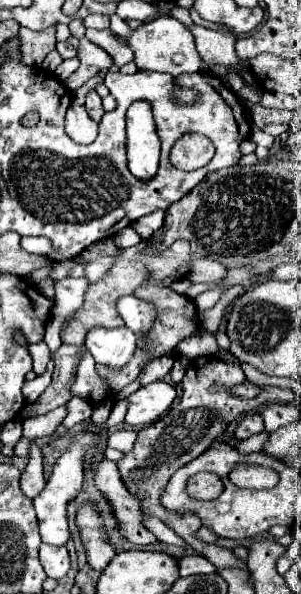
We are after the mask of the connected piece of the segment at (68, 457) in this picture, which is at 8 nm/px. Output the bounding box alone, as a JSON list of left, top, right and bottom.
[33,435,97,545]

